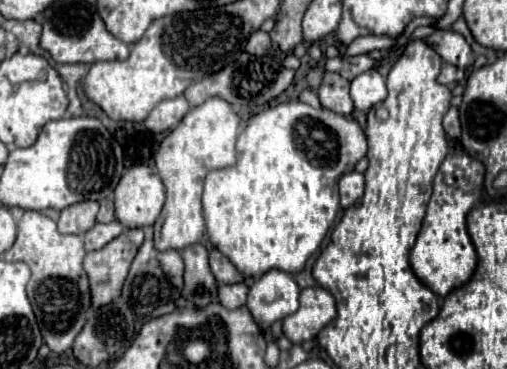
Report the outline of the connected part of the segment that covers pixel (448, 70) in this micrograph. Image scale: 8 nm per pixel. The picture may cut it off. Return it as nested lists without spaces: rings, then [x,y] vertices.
[[[443,65],[441,73],[437,77],[437,83],[441,85],[453,85],[465,79],[465,72],[454,65]]]

